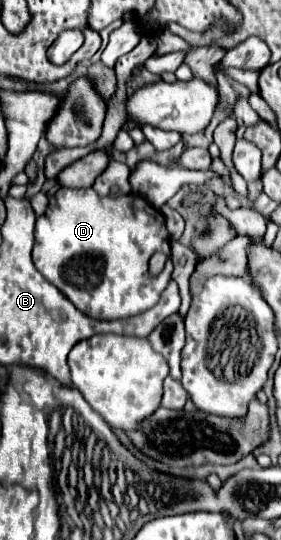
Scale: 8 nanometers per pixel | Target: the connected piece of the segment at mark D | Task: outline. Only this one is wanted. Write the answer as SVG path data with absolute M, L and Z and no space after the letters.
M62 187L50 197L50 205L44 215L36 219L34 229L34 267L56 287L60 289L84 315L92 319L126 319L154 307L170 281L172 261L168 259L164 269L158 275L150 275L148 261L150 257L162 251L170 257L170 237L164 225L164 215L148 205L140 195L124 197L100 197L92 189L70 189Z

